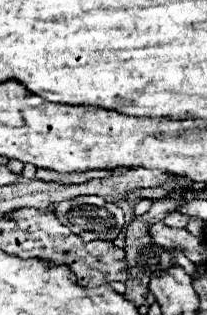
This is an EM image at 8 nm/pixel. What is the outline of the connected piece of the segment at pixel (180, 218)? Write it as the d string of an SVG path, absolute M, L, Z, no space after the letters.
M173 211L173 213L169 213L167 217L165 217L165 223L167 225L171 225L171 227L185 227L187 223L189 223L189 215L185 215L185 213L179 213L179 211Z

